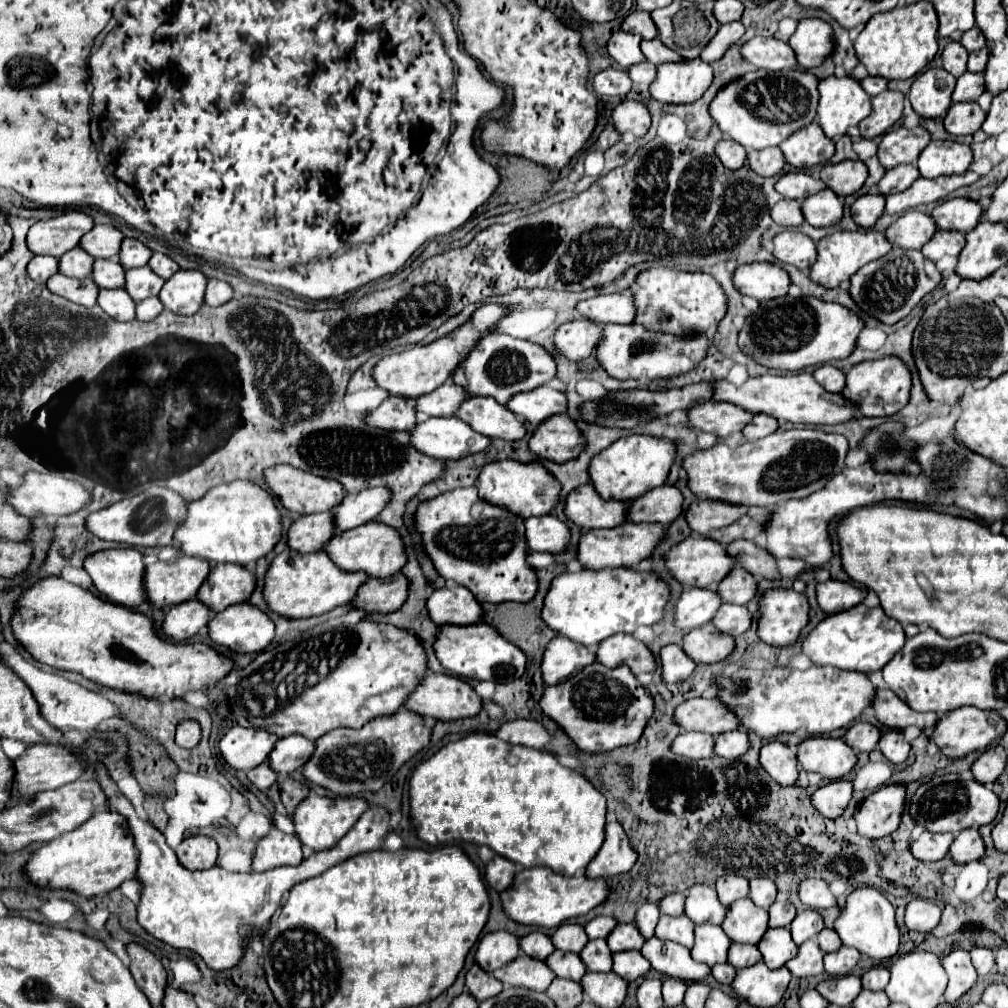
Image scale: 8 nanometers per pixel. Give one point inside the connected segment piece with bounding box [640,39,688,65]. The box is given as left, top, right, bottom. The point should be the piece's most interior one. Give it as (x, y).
(655, 51)

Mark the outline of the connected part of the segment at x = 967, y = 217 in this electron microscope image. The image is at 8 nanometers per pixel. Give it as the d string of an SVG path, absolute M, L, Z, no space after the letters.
M954 197L938 207L934 207L932 217L936 219L938 227L950 231L972 231L984 217L984 207L980 201L970 197Z

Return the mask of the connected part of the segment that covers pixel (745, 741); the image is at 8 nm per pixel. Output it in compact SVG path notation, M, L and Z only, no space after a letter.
M726 731L722 735L716 737L716 753L720 757L726 757L726 759L736 759L740 755L744 755L748 751L748 745L750 745L750 737L746 731Z

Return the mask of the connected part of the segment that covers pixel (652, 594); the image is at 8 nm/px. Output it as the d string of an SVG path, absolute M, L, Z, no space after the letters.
M582 569L576 573L562 573L552 579L550 591L544 599L542 619L562 637L568 637L586 647L594 647L614 633L634 633L640 625L656 625L664 619L664 609L670 599L668 583L654 571Z

